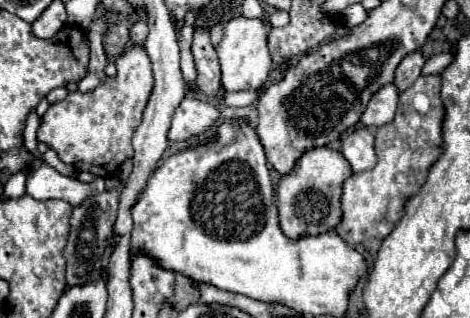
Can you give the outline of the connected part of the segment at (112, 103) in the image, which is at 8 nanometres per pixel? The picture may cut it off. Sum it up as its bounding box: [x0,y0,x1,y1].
[37,45,153,177]

